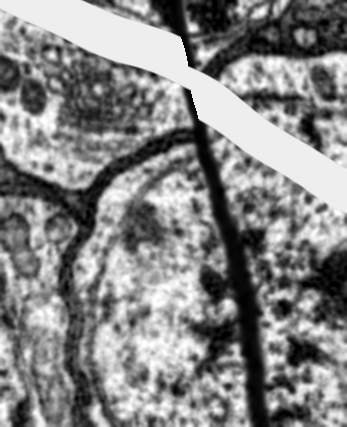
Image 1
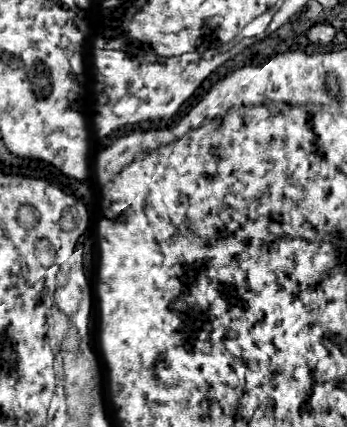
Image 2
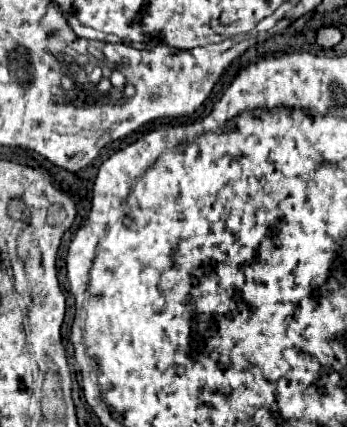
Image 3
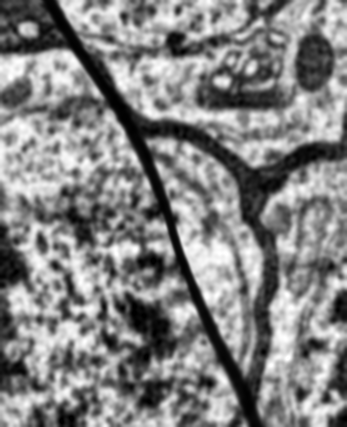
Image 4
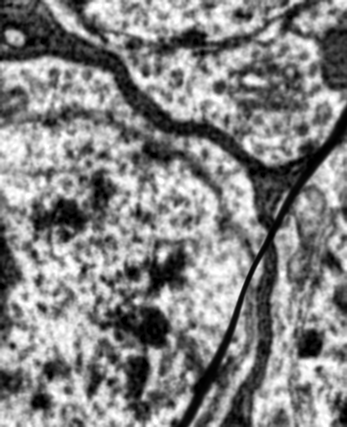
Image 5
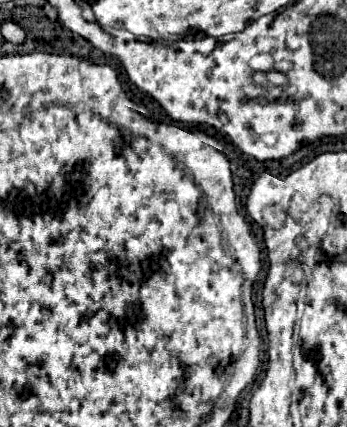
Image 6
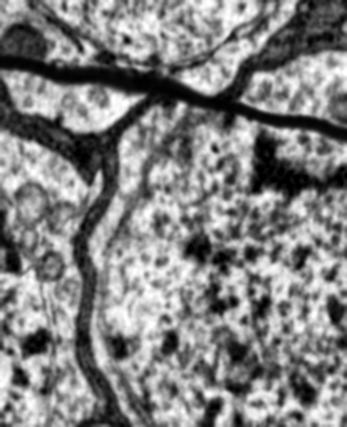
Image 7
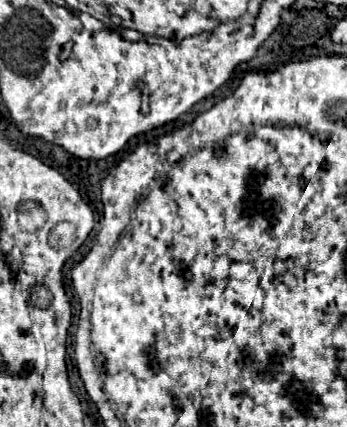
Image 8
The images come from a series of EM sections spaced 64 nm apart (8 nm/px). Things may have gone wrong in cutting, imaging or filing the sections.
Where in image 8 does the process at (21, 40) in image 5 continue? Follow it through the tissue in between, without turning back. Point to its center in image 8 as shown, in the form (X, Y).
(346, 31)

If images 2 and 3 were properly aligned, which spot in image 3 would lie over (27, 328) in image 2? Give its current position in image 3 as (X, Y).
(0, 334)

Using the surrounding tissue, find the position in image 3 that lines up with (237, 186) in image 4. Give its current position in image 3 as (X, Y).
(99, 182)

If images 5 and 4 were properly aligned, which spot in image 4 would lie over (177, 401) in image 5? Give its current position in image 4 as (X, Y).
(179, 389)

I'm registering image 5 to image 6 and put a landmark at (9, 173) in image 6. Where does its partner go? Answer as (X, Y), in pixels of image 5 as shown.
(26, 181)

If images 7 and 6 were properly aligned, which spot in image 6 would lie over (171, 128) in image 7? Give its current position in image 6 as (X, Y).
(174, 152)

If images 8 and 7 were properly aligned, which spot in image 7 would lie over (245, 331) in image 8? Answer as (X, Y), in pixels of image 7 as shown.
(246, 324)

